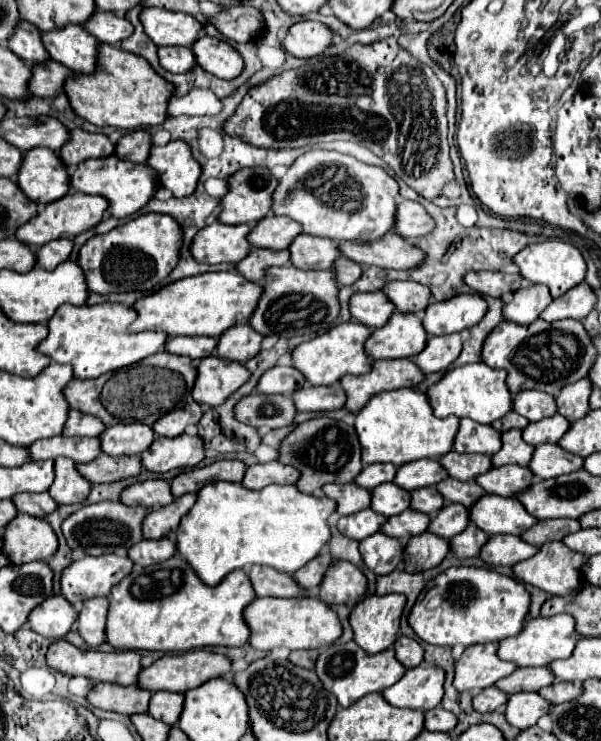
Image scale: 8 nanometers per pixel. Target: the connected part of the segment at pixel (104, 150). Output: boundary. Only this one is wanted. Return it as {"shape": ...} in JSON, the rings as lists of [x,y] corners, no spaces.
{"shape":[[[73,129],[69,143],[65,143],[65,149],[61,149],[63,163],[73,169],[77,163],[93,157],[109,157],[115,153],[115,143],[107,135],[99,133],[87,133],[83,129]]]}

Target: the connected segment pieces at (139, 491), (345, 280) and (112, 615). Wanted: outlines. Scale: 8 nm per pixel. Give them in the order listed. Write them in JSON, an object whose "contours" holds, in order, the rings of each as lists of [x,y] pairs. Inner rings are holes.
{"contours":[[[[145,481],[145,483],[135,483],[127,487],[121,493],[121,501],[125,505],[143,505],[149,509],[159,509],[163,505],[173,503],[173,493],[171,493],[171,483],[169,481]]],[[[341,257],[337,261],[337,267],[333,267],[333,269],[337,271],[337,279],[341,285],[353,285],[363,273],[363,267],[359,263],[347,259],[347,257]]],[[[181,555],[155,567],[135,567],[133,573],[111,591],[107,643],[115,649],[163,653],[179,653],[211,645],[241,647],[251,635],[243,611],[255,597],[255,589],[245,569],[229,573],[217,587],[209,587]]]]}

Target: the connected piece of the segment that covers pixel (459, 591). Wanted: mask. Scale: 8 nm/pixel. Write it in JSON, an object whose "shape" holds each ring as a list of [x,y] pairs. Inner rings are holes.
{"shape":[[[451,567],[437,575],[435,585],[429,583],[429,587],[425,587],[421,599],[417,599],[409,615],[409,625],[425,643],[439,647],[453,647],[459,643],[469,647],[477,643],[503,641],[521,633],[529,607],[531,595],[521,581],[501,575],[493,569]],[[431,597],[443,599],[443,603],[435,609],[429,609]]]}

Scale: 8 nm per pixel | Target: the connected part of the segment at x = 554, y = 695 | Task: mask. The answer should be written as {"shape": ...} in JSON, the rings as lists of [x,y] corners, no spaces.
{"shape":[[[555,681],[553,685],[549,685],[549,687],[545,687],[545,689],[539,691],[539,695],[545,697],[547,701],[551,701],[553,705],[565,703],[565,701],[573,701],[573,699],[577,699],[581,693],[583,693],[581,685],[565,683],[565,681]]]}

